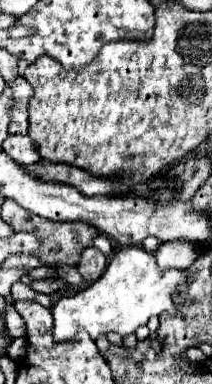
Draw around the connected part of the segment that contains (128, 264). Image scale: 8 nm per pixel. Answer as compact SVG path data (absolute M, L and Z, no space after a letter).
M124 247L112 257L98 281L94 281L90 287L72 297L62 297L52 307L52 337L54 341L70 341L74 339L74 335L78 335L78 331L86 331L92 339L98 339L100 335L106 335L110 331L126 337L134 333L140 325L146 325L152 315L160 315L164 311L176 313L172 293L180 291L180 287L186 287L184 283L186 271L162 271L158 269L152 253L144 251L142 247Z

